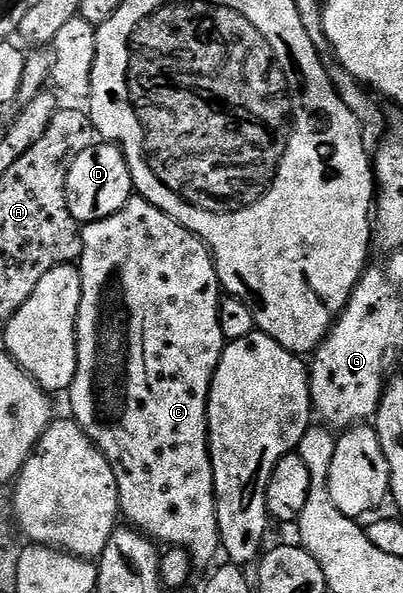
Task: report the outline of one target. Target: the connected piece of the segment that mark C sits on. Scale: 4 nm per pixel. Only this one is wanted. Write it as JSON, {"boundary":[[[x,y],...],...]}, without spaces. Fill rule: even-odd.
{"boundary":[[[133,197],[117,213],[96,223],[86,224],[82,232],[83,254],[77,260],[81,273],[81,305],[75,322],[77,373],[71,382],[69,392],[72,411],[70,414],[83,428],[83,432],[99,446],[101,453],[109,461],[113,469],[113,477],[117,477],[119,509],[122,518],[130,526],[142,531],[148,539],[158,541],[163,545],[184,547],[196,564],[207,563],[215,554],[218,556],[221,551],[215,516],[215,482],[211,464],[211,445],[207,433],[207,402],[211,392],[211,382],[225,346],[223,323],[219,320],[221,288],[215,272],[215,260],[211,258],[207,244],[199,236],[185,229],[177,221],[173,221],[173,217],[161,213],[161,209],[157,209],[142,197]]]}

